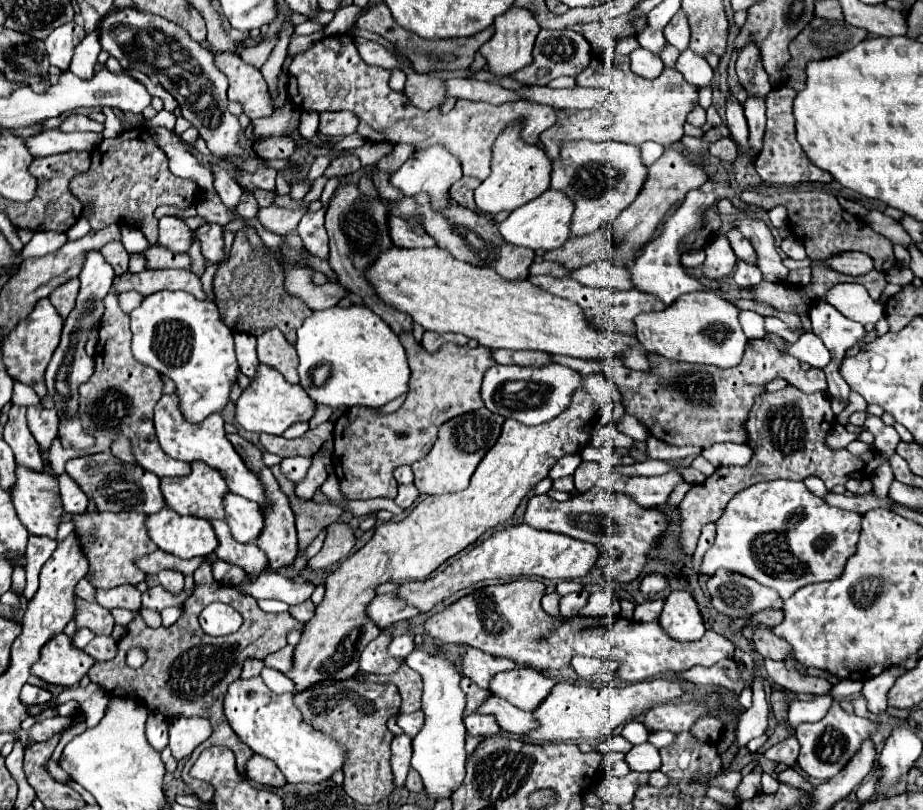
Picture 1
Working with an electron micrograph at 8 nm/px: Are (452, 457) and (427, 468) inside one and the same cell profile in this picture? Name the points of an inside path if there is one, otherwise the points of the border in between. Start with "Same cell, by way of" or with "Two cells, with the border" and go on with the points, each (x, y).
Same cell, by way of (442, 470)

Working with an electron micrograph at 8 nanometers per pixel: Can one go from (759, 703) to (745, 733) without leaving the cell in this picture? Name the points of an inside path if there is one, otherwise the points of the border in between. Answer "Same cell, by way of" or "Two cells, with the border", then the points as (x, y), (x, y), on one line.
Same cell, by way of (754, 718)

